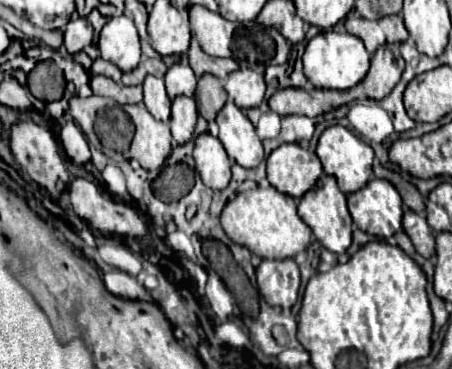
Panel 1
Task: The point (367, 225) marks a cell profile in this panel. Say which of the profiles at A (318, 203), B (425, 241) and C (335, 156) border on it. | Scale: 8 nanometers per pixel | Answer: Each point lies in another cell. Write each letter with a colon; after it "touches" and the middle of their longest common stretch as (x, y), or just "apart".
A: touches (349, 212)
B: touches (402, 219)
C: touches (362, 187)

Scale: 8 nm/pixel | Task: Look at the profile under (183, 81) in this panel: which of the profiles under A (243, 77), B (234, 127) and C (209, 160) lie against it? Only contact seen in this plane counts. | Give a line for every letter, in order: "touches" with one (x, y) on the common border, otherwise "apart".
A: apart
B: apart
C: apart

